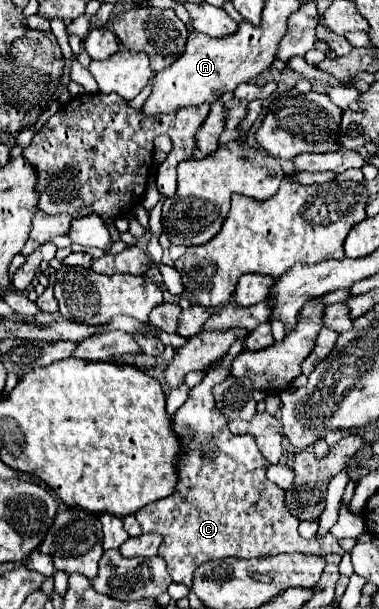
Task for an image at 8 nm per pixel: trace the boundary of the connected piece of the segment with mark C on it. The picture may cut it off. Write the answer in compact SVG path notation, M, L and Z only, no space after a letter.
M239 338L231 344L227 354L217 360L205 378L189 390L187 402L175 412L173 416L173 432L179 434L179 448L181 454L177 458L177 486L175 492L167 498L161 498L153 504L147 504L147 508L141 508L135 518L139 520L143 532L157 532L163 542L159 546L159 554L167 562L167 572L171 574L173 582L185 584L191 588L193 572L209 560L221 560L221 558L259 558L259 556L275 556L275 554L287 554L287 552L303 552L303 554L315 554L325 556L331 552L345 554L337 542L337 538L329 532L325 538L311 538L305 540L297 532L295 516L289 516L287 508L283 508L283 496L285 492L267 480L267 460L257 450L255 438L251 434L235 436L227 428L227 418L219 412L213 398L213 386L221 384L225 378L231 376L231 362L243 352L245 338Z

